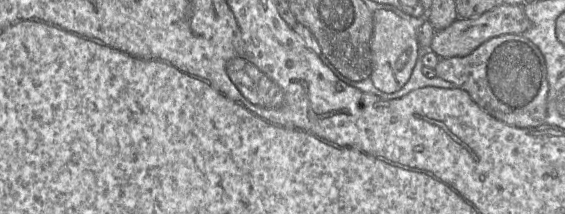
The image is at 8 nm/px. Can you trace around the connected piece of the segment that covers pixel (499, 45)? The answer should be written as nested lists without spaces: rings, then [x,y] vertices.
[[[521,34],[491,38],[472,54],[458,58],[440,58],[437,76],[456,84],[488,114],[519,128],[547,125],[549,82],[544,55]]]

